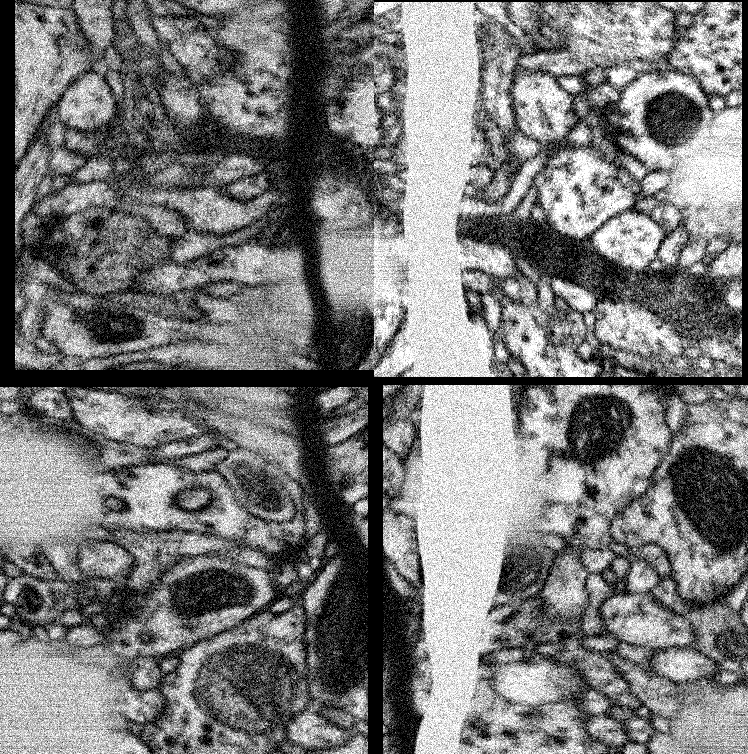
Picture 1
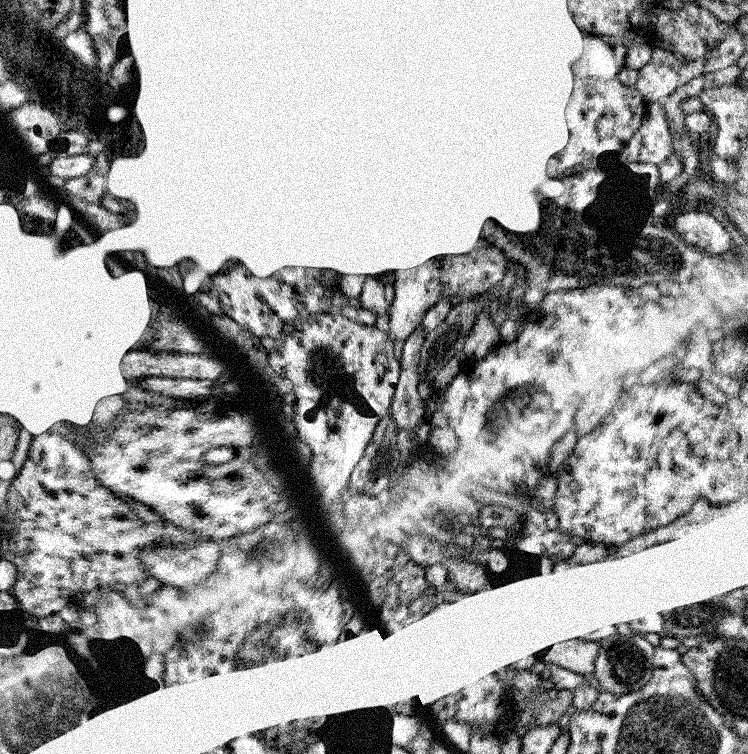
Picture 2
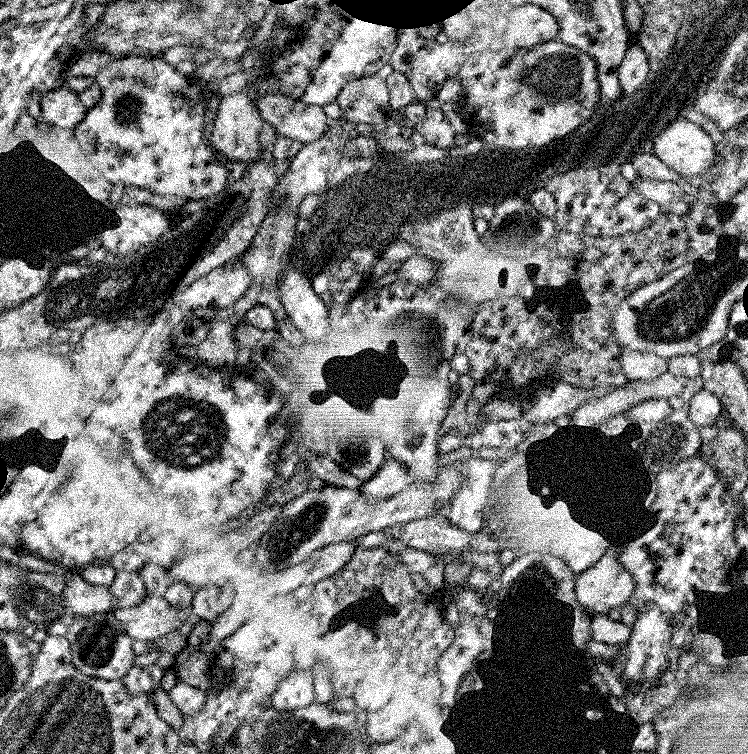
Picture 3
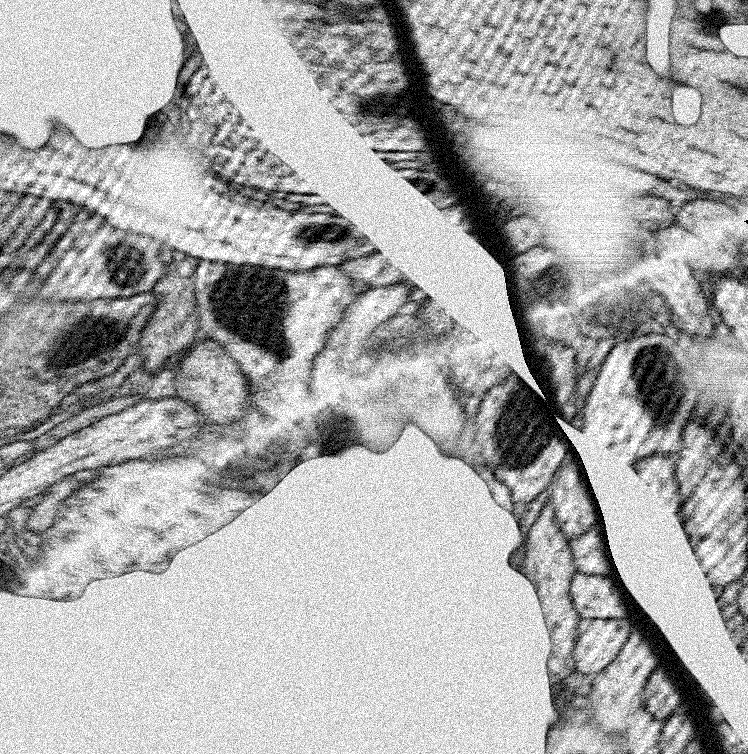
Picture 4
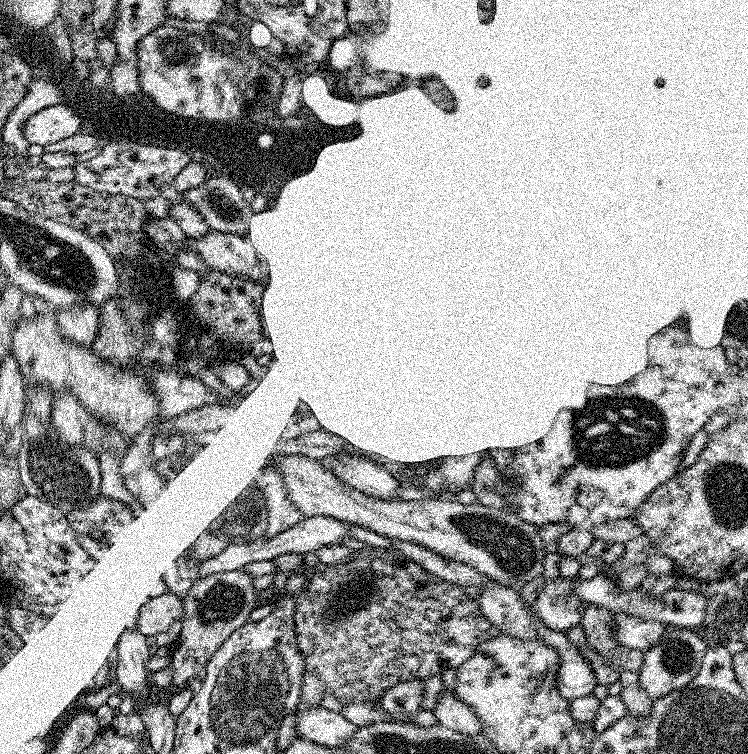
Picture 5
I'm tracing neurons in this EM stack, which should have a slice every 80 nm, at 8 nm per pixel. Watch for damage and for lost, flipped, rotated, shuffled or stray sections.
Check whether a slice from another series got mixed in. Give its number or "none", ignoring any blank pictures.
4

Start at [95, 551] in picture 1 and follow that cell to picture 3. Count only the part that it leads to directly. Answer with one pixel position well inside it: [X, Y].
[606, 587]

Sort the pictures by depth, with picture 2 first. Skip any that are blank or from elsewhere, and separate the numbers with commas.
2, 3, 5, 1

